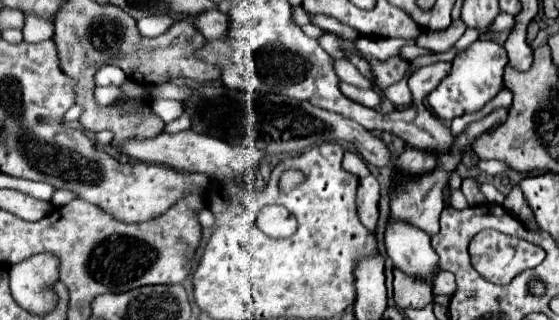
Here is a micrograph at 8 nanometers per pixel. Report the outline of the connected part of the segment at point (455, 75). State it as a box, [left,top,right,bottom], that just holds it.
[428,38,506,120]

